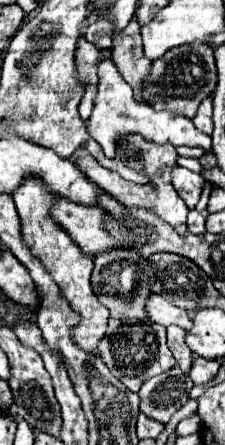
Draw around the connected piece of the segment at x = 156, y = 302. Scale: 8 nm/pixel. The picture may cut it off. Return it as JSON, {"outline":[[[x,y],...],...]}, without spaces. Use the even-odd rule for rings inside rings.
{"outline":[[[152,294],[148,298],[148,318],[152,322],[156,322],[156,324],[162,324],[162,326],[176,324],[176,326],[182,326],[184,330],[192,328],[190,314],[186,310],[182,310],[182,308],[172,306],[172,302],[168,302],[160,294]]]}

